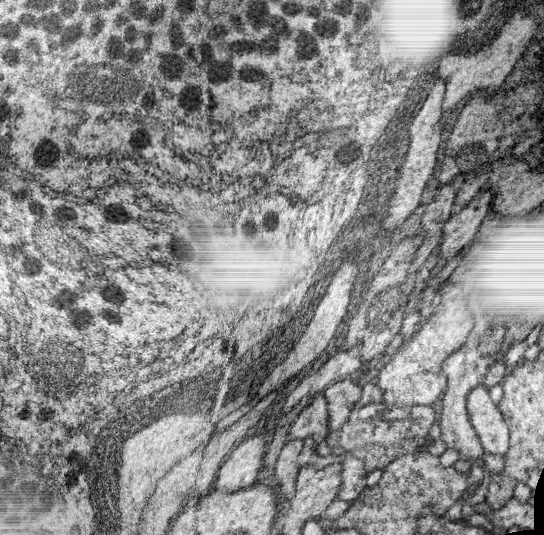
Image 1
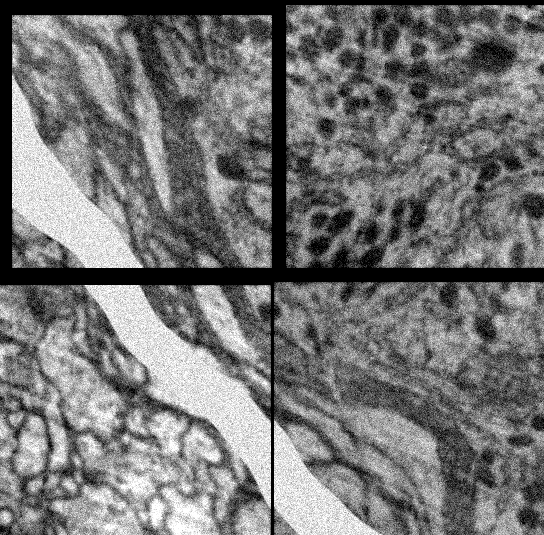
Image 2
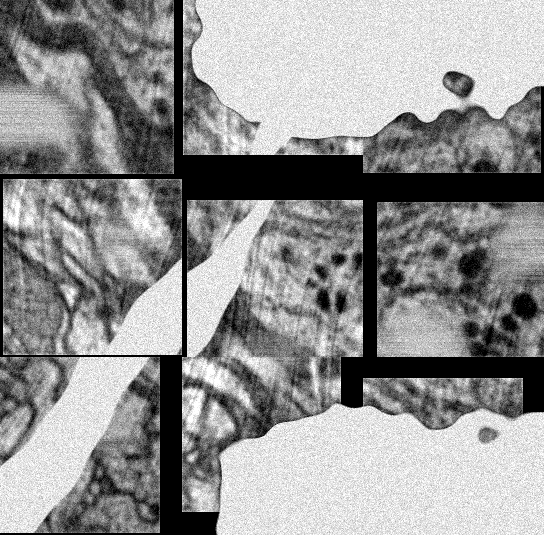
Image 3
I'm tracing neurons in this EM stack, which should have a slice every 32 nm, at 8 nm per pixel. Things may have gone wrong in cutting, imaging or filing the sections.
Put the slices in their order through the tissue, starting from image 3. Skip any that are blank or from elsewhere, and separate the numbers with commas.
3, 1, 2

